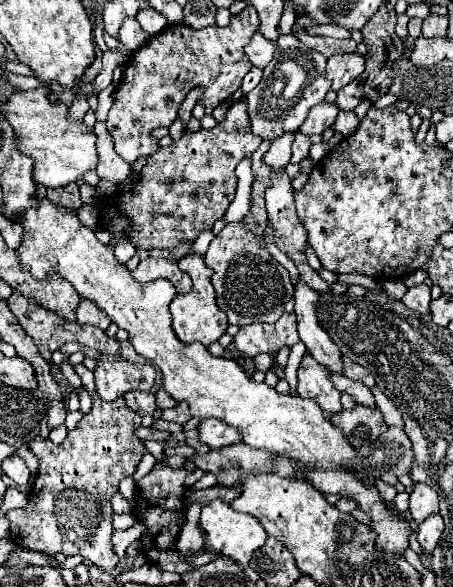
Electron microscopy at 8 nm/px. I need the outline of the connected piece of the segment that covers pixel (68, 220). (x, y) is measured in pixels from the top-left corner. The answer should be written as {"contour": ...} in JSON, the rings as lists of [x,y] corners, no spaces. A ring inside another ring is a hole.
{"contour":[[[42,198],[38,208],[30,208],[20,220],[24,226],[24,242],[18,248],[20,262],[30,268],[34,280],[44,280],[48,274],[58,274],[68,280],[82,300],[92,300],[100,310],[104,310],[110,322],[128,332],[128,340],[136,352],[160,368],[164,390],[178,402],[186,402],[192,416],[198,418],[218,418],[228,426],[242,430],[242,442],[254,448],[266,448],[268,452],[278,452],[292,456],[294,460],[314,464],[308,476],[320,492],[340,494],[344,498],[354,498],[360,502],[360,510],[370,514],[372,528],[378,538],[376,544],[384,552],[402,554],[408,548],[408,536],[412,532],[406,518],[390,514],[386,504],[380,500],[376,488],[364,488],[358,476],[350,476],[338,468],[338,462],[346,456],[354,456],[350,442],[330,424],[330,418],[314,404],[300,396],[278,394],[266,384],[256,384],[246,376],[242,366],[234,360],[216,358],[202,344],[182,344],[170,328],[168,306],[176,296],[174,286],[168,280],[154,280],[140,284],[132,278],[126,266],[122,266],[112,250],[100,244],[94,230],[80,224],[78,216]]]}

